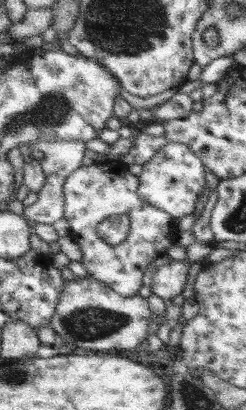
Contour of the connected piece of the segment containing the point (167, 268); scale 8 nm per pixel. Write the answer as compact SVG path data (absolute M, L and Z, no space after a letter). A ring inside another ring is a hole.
M164 259L156 264L153 271L151 290L154 295L164 299L173 299L180 295L188 279L189 264L186 260Z

